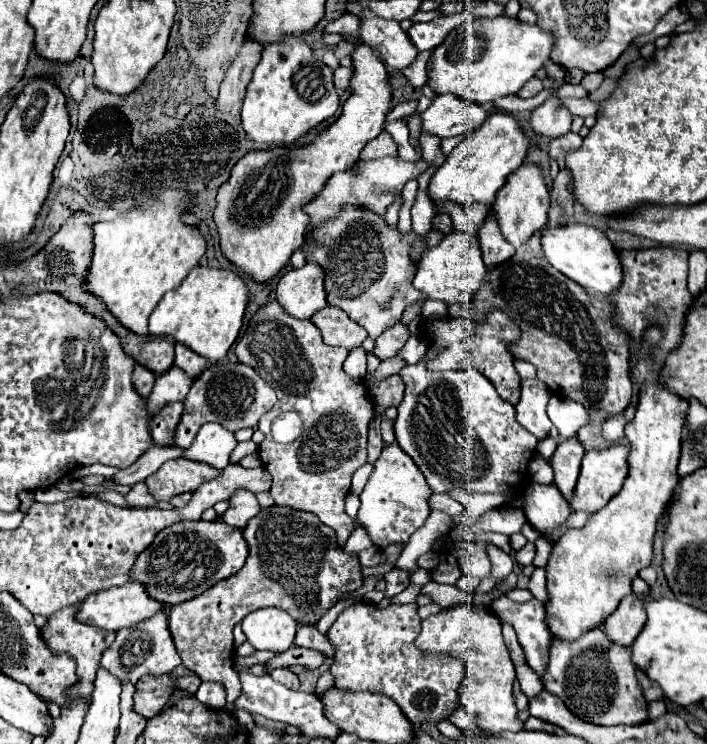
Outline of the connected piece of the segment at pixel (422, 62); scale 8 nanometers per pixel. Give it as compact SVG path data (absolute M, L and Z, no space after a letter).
M420 52L418 58L412 64L412 70L404 70L404 76L410 80L412 86L424 86L426 84L426 62L430 52Z

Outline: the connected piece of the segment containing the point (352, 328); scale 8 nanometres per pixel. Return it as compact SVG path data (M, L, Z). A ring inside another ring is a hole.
M326 306L322 310L318 310L310 322L322 332L322 338L326 344L330 346L344 346L348 350L362 346L362 342L366 340L368 332L358 326L356 322L352 322L346 312L342 312L340 308L334 306Z

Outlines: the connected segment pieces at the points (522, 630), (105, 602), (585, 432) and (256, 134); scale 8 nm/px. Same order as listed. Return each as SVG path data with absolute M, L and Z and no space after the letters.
M500 596L492 602L492 610L504 624L514 626L528 666L542 676L548 664L552 640L552 634L544 622L544 604L536 598L518 604L506 596Z
M128 582L124 586L118 588L108 588L96 594L86 596L76 612L76 620L80 620L82 624L88 626L96 626L96 628L104 628L104 630L118 630L118 628L126 628L126 626L134 626L142 620L148 620L150 616L154 616L158 610L162 610L162 604L152 600L146 592L144 586L138 582Z
M540 232L520 246L508 262L490 268L486 282L492 290L478 290L478 296L470 304L450 304L448 314L482 322L488 306L504 310L522 330L522 338L510 346L512 354L534 364L542 382L556 386L556 392L580 402L588 410L590 424L578 430L582 446L586 450L606 450L614 444L626 444L624 438L614 442L602 438L606 416L624 414L632 398L628 336L620 328L614 330L608 298L586 296L580 284L566 280L562 272L548 264L540 244Z
M284 38L268 44L242 104L242 126L248 138L272 146L296 146L312 128L334 116L340 106L332 74L324 62L314 58L304 40Z

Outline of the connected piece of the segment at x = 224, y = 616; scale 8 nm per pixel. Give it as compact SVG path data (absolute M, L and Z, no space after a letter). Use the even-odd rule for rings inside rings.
M284 506L264 508L242 530L248 542L248 560L244 568L232 578L220 580L202 596L172 606L170 632L176 642L184 666L202 680L222 682L230 704L222 710L232 712L234 700L242 694L242 682L232 666L232 628L258 608L280 608L288 612L298 624L316 626L318 620L344 594L362 586L362 572L356 554L346 554L336 548L336 534L324 526L314 514Z

